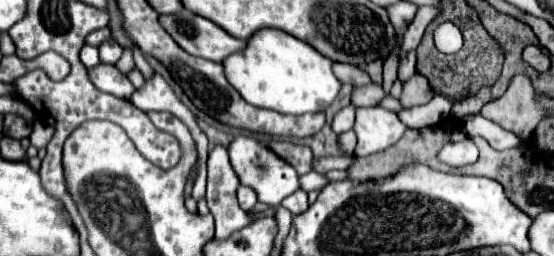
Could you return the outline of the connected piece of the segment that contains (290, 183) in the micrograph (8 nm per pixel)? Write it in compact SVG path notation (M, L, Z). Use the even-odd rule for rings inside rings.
M237 135L231 145L229 145L229 157L231 157L231 165L235 169L235 173L239 175L241 185L249 185L257 191L259 201L277 207L287 195L295 193L301 183L299 183L299 175L293 169L293 165L289 165L287 161L283 161L275 151L271 151L265 143L261 143L255 137L247 137L247 135Z

